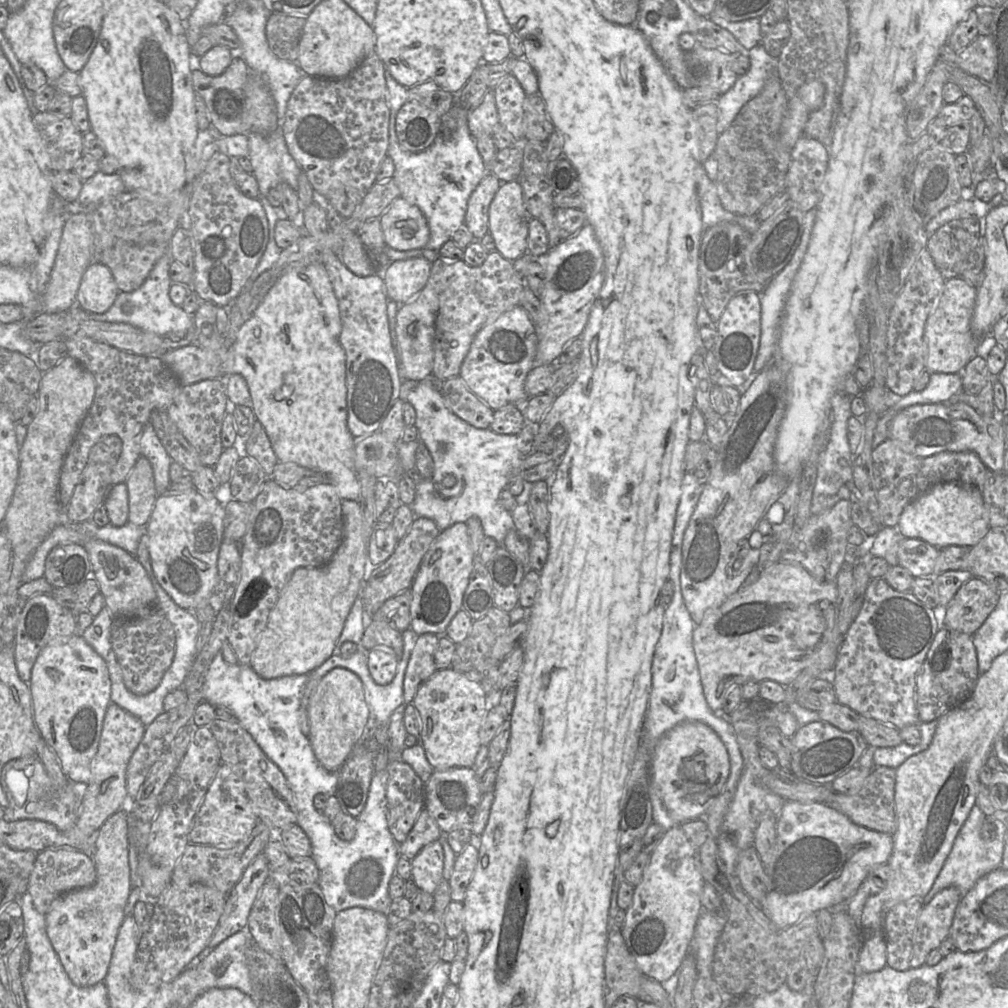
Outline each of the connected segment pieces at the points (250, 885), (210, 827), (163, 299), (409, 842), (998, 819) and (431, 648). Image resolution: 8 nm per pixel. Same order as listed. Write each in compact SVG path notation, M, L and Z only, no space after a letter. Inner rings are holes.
M263 853L251 862L228 894L218 926L201 956L209 953L231 935L246 930L248 918L262 887L269 880L270 865Z
M221 763L195 815L188 840L190 844L232 847L247 838L258 821L239 775L231 765Z
M169 250L155 263L143 284L132 292L119 292L112 306L104 313L90 313L96 321L108 323L128 323L143 331L156 334L162 341L162 353L196 343L196 330L193 316L188 315L181 306L176 306L169 297L172 284L169 277L169 267L173 258ZM124 303L131 305L131 313L122 311Z
M427 809L419 813L407 838L398 846L400 856L412 860L429 843L442 840L444 834Z
M975 804L962 825L938 877L933 886L923 898L923 904L928 904L941 890L955 887L964 896L976 882L988 873L1001 868L1006 837L1006 814L997 811L993 816L987 816Z
M433 633L419 635L411 653L403 681L404 704L411 704L420 686L436 671L435 652L440 636Z

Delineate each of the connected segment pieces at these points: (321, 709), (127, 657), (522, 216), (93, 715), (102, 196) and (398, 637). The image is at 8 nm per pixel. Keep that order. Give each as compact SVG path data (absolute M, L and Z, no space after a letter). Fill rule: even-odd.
M342 667L330 670L309 699L308 720L308 739L317 760L326 770L339 772L353 747L362 740L369 720L369 708L359 676Z
M153 608L145 616L113 617L111 630L112 649L120 665L126 687L136 695L152 692L173 661L176 636L172 623L162 610Z
M519 181L501 183L489 206L488 226L496 250L515 261L527 253L528 214Z
M78 633L58 639L39 653L29 687L34 721L41 737L58 755L69 781L88 784L91 762L98 750L105 713L111 703L111 679L105 659Z
M98 170L83 182L76 206L101 204L104 200L124 191L126 187L118 173L105 174Z
M371 620L365 628L361 648L370 651L376 646L390 648L400 658L404 646L402 632L386 622Z

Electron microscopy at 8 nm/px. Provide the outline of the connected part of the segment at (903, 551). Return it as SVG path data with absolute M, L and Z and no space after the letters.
M904 538L899 543L898 563L913 577L933 577L940 549L920 539Z

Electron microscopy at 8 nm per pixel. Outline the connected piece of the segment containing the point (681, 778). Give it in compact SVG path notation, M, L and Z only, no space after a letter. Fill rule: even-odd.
M683 722L656 745L649 770L649 793L655 789L679 823L704 817L730 775L728 751L718 734L702 722Z

